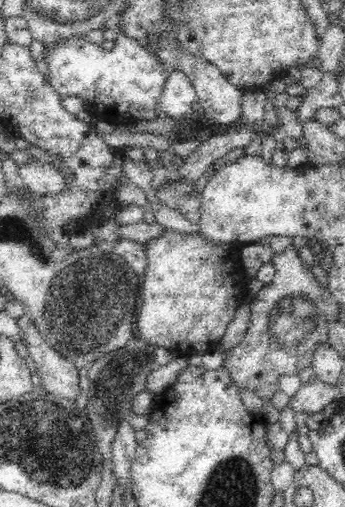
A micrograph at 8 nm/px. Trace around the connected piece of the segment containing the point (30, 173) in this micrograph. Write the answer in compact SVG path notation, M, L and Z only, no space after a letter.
M37 161L19 166L19 181L40 195L55 196L68 190L66 176L54 165Z

